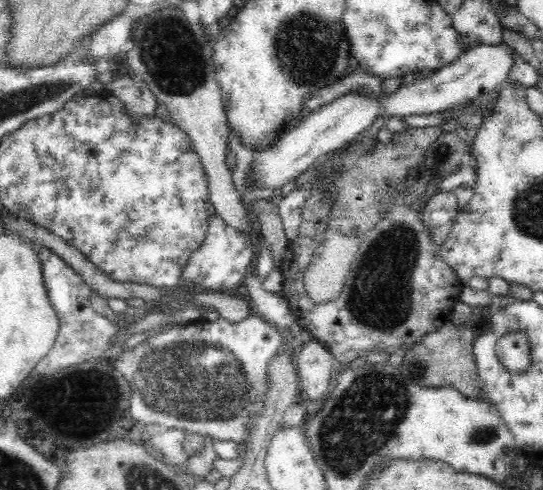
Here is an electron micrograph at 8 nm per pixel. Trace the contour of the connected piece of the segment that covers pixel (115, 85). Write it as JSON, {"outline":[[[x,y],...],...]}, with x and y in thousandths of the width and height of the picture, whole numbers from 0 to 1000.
{"outline":[[[243,155],[219,157],[204,165],[192,182],[206,188],[210,198],[219,198],[234,214],[234,227],[241,231],[241,243],[250,243],[260,235],[285,237],[291,200],[276,186],[276,180],[263,161]]]}

